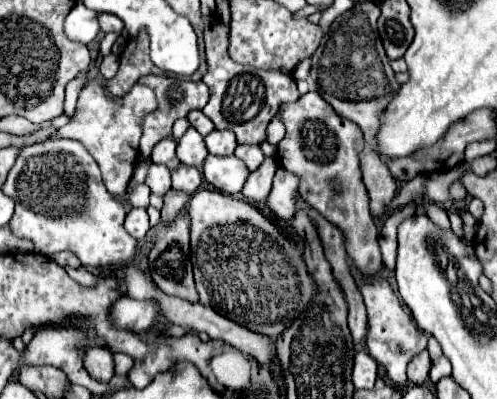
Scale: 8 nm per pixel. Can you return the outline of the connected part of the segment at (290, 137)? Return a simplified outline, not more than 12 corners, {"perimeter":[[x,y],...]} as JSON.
{"perimeter":[[318,90],[282,104],[280,164],[346,232],[364,276],[382,268],[358,166],[362,130]]}

